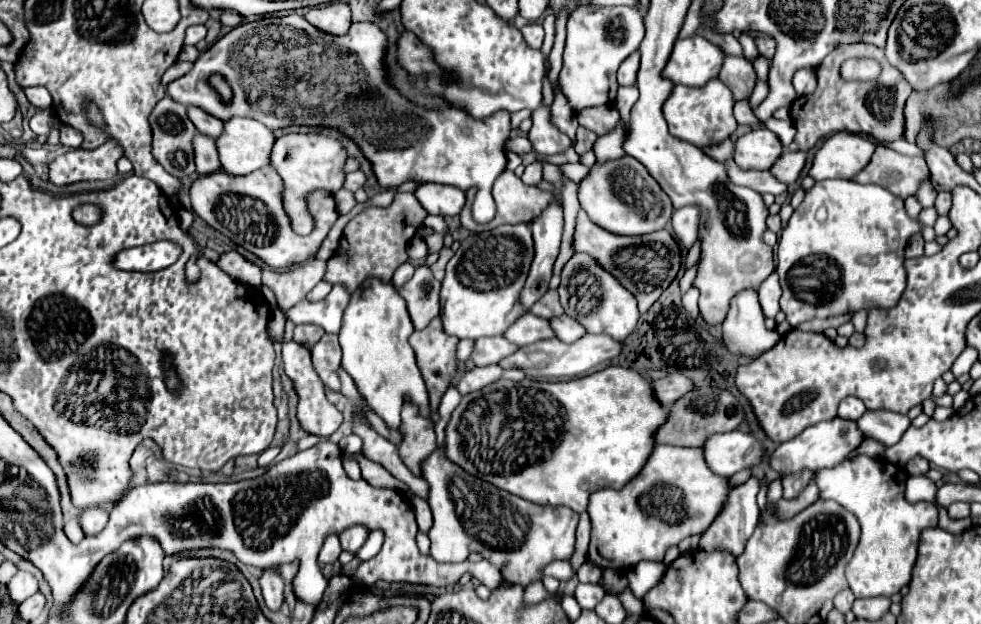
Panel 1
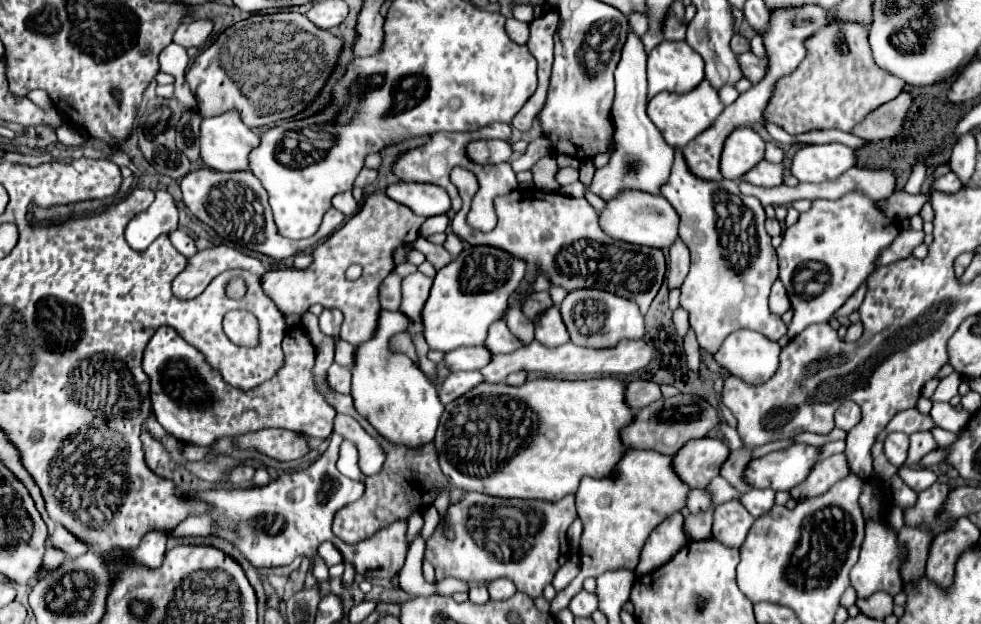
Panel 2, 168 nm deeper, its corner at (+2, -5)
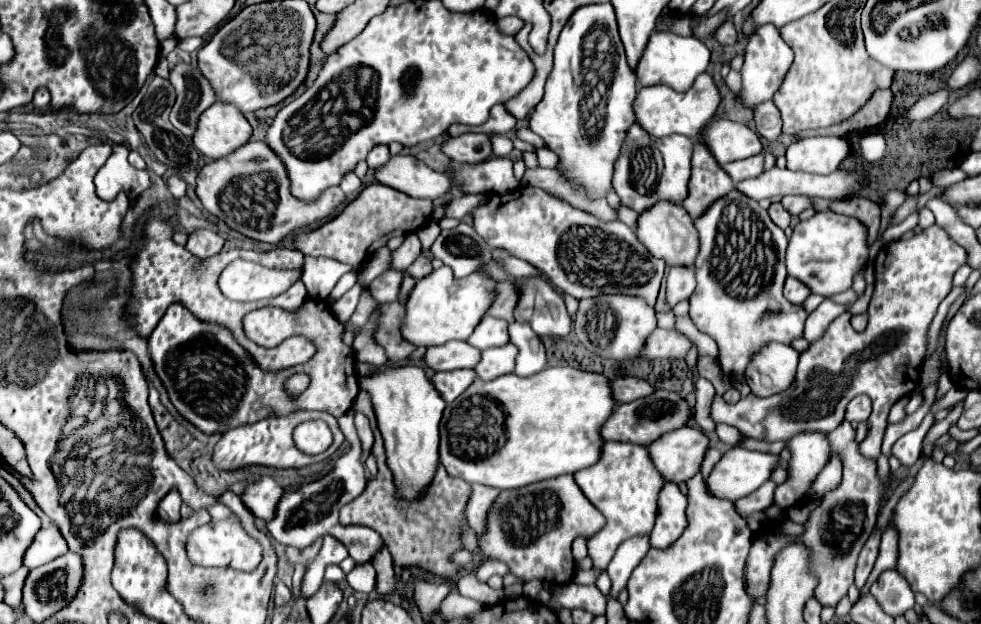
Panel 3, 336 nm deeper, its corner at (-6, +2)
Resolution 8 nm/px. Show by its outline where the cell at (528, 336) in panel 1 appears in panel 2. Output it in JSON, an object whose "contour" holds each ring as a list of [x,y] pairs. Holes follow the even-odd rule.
{"contour":[[[498,320],[496,324],[492,324],[490,332],[488,332],[488,338],[484,342],[488,346],[488,350],[492,354],[508,354],[508,352],[514,352],[518,350],[520,346],[524,346],[506,326],[506,320]]]}

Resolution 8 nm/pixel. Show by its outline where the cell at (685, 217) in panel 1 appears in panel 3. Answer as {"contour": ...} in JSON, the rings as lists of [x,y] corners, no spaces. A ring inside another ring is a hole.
{"contour":[[[670,269],[668,271],[668,279],[666,279],[666,301],[670,307],[674,307],[676,303],[690,299],[690,295],[694,293],[696,281],[694,281],[694,273],[692,269]]]}

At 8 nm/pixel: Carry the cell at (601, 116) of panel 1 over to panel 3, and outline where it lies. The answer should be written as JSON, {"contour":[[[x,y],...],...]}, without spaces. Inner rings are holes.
{"contour":[[[660,31],[660,33],[652,33],[646,49],[636,65],[636,77],[640,85],[654,85],[654,83],[668,83],[674,91],[686,91],[692,87],[692,81],[706,71],[710,63],[710,51],[708,47],[696,39],[694,35],[690,37],[682,37],[676,33],[668,33],[668,31]]]}

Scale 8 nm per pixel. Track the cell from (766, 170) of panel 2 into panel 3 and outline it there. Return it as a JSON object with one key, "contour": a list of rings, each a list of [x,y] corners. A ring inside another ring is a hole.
{"contour":[[[754,155],[754,157],[748,157],[748,159],[742,159],[742,161],[732,161],[732,163],[726,163],[726,165],[720,165],[734,183],[738,181],[744,181],[744,179],[750,179],[750,177],[756,177],[760,175],[760,171],[764,171],[764,155]]]}

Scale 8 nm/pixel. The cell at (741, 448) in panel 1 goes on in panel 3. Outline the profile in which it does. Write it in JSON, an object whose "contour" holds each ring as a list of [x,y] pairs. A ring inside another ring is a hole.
{"contour":[[[680,427],[648,443],[646,449],[654,467],[666,481],[682,483],[700,469],[706,447],[708,437],[700,429]]]}

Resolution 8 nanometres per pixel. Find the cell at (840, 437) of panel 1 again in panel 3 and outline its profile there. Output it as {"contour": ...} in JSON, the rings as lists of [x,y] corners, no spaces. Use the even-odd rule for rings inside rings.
{"contour":[[[732,447],[722,455],[712,473],[706,477],[706,489],[712,493],[712,497],[734,503],[768,481],[776,463],[778,457],[774,455]]]}

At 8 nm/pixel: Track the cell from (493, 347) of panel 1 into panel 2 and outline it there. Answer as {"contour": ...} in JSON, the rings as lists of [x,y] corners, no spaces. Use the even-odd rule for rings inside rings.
{"contour":[[[472,346],[472,348],[456,348],[446,354],[444,364],[454,370],[482,370],[484,364],[492,360],[492,352],[486,346]]]}

